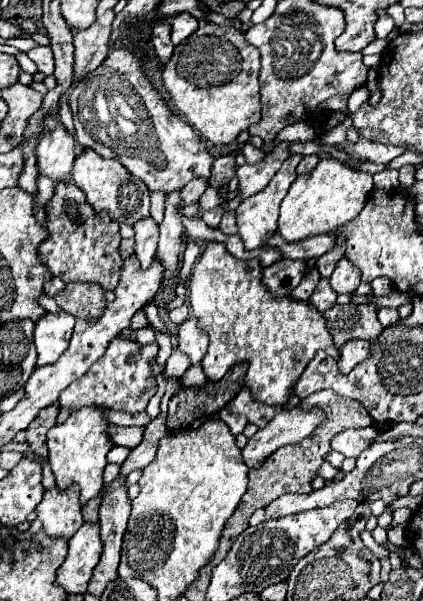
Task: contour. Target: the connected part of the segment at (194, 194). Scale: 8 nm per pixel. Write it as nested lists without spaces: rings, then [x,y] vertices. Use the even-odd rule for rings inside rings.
[[[195,178],[195,180],[191,180],[191,182],[181,190],[183,202],[185,202],[185,204],[195,204],[195,202],[201,198],[201,194],[207,190],[207,186],[209,186],[209,181],[205,178]]]

